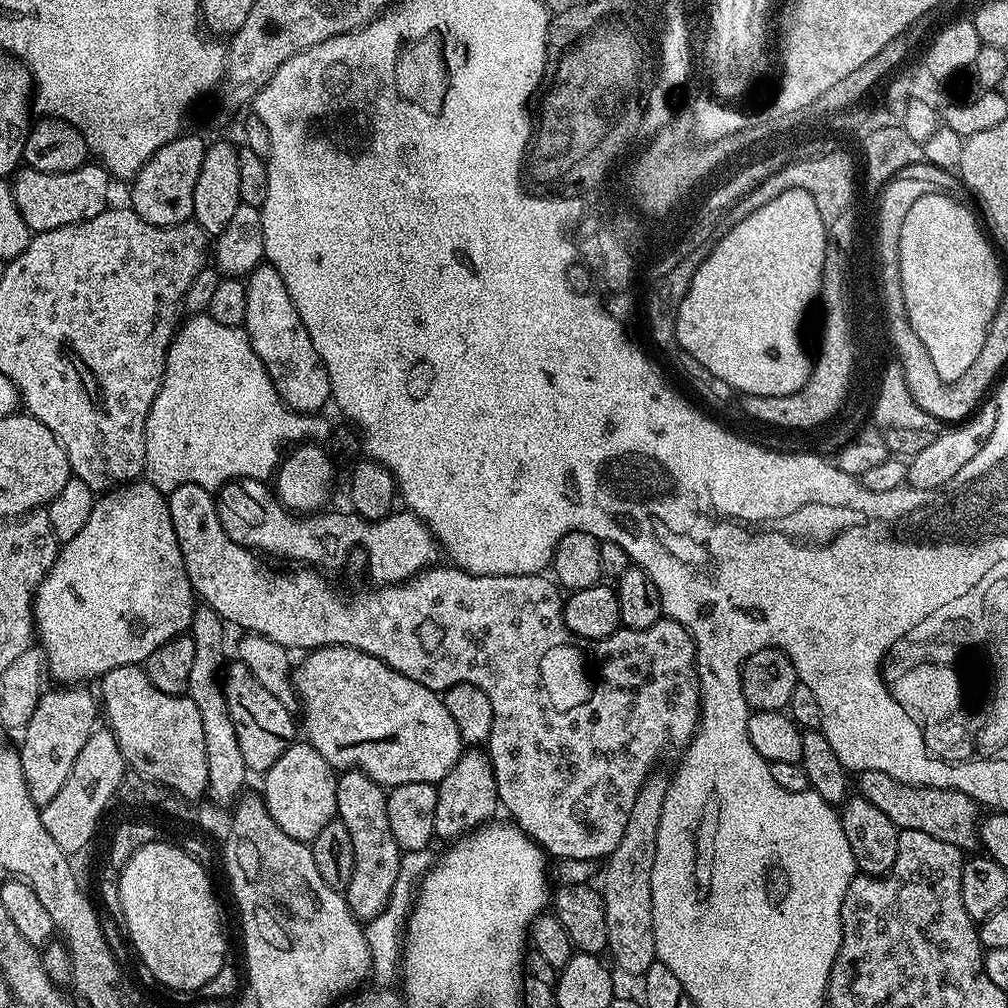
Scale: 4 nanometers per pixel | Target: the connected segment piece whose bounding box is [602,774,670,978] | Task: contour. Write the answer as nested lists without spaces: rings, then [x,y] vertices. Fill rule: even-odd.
[[[653,775],[648,783],[641,788],[638,798],[634,802],[634,810],[630,812],[630,822],[626,824],[626,834],[622,834],[622,842],[607,857],[608,873],[604,876],[604,909],[606,910],[606,934],[608,935],[607,951],[612,952],[611,963],[617,969],[636,978],[643,977],[644,971],[651,964],[657,963],[656,947],[654,946],[654,906],[650,894],[650,880],[654,870],[654,854],[658,850],[658,822],[662,822],[662,802],[666,798],[670,780],[667,775]]]

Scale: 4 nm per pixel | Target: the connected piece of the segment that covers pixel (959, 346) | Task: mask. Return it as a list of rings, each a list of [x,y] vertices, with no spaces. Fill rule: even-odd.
[[[935,190],[918,198],[918,202],[910,206],[906,222],[902,222],[898,246],[900,289],[908,324],[914,334],[918,334],[918,342],[926,346],[926,354],[930,354],[930,362],[934,362],[938,378],[942,378],[947,384],[962,378],[962,374],[966,374],[966,370],[974,366],[974,358],[978,358],[982,342],[986,342],[988,327],[992,324],[996,311],[1000,309],[1000,301],[1005,295],[1004,276],[1000,273],[1000,264],[996,261],[991,246],[988,245],[989,237],[985,229],[978,220],[976,225],[975,218],[958,201],[951,200],[952,198],[951,195]]]

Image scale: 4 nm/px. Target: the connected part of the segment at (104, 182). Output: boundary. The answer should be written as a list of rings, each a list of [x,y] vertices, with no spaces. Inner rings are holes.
[[[96,162],[85,163],[73,172],[39,172],[24,166],[15,173],[14,191],[18,210],[33,233],[58,230],[102,214],[109,207],[110,173]]]

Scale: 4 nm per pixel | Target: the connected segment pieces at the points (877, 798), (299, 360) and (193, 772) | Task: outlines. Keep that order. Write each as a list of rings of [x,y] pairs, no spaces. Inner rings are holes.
[[[866,770],[859,773],[859,795],[865,796],[894,826],[901,830],[922,830],[922,834],[930,834],[930,838],[938,838],[938,842],[950,842],[950,846],[958,846],[962,850],[976,848],[978,844],[978,805],[976,801],[958,790],[949,788],[919,788],[917,784],[903,784],[890,774],[882,774],[878,770]]]
[[[262,262],[246,277],[246,318],[242,325],[248,333],[248,341],[266,366],[272,379],[272,385],[285,404],[294,412],[316,414],[324,403],[332,400],[332,387],[326,366],[298,318],[298,310],[282,282],[282,274],[274,270],[271,262]]]
[[[134,664],[110,670],[99,684],[98,696],[102,701],[102,712],[103,715],[104,712],[108,715],[107,727],[116,734],[125,765],[133,773],[148,776],[151,780],[164,784],[189,802],[196,802],[199,796],[203,797],[208,790],[206,738],[202,738],[202,718],[198,714],[198,706],[194,706],[192,699],[186,694],[183,696],[162,694],[162,690],[158,690],[158,686],[150,682],[143,667]]]

